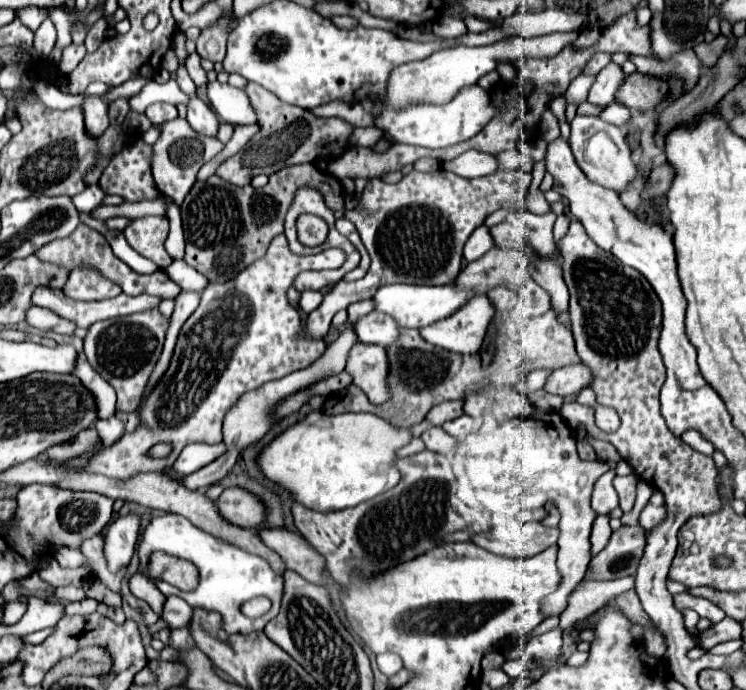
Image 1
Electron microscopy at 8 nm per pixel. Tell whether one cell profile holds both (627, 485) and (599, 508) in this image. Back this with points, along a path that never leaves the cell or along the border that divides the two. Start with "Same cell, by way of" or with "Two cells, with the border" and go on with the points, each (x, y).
Two cells, with the border (617, 476), (614, 478), (613, 483), (614, 488), (616, 488), (616, 492), (618, 492), (618, 496), (620, 497), (619, 507)

